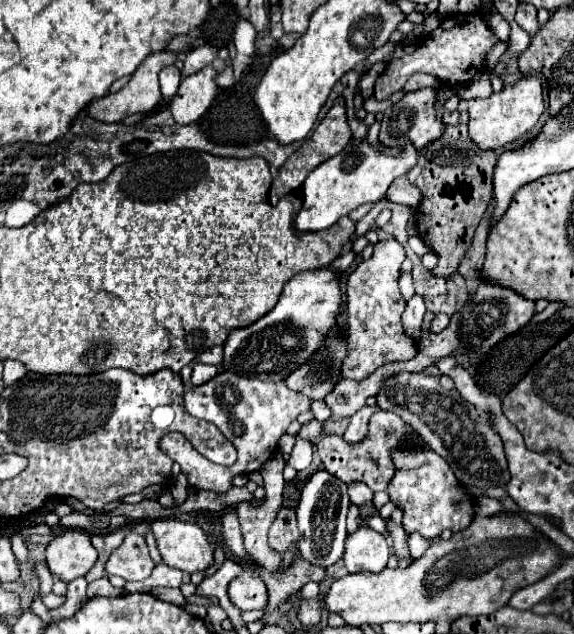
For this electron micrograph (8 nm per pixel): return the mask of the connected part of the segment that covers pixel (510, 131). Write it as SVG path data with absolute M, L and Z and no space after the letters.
M523 76L507 86L503 86L499 92L493 92L489 98L473 98L473 100L461 100L459 110L469 112L469 136L481 150L495 150L505 144L515 142L521 134L529 132L539 116L545 110L543 100L543 84L537 76Z

